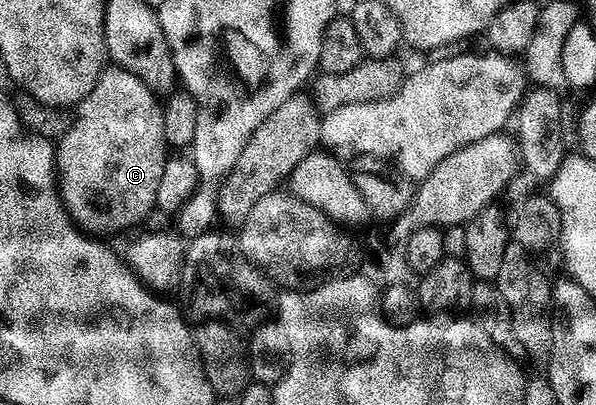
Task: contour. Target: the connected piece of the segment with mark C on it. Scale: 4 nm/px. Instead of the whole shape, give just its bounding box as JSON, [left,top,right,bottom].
[56,66,167,237]

